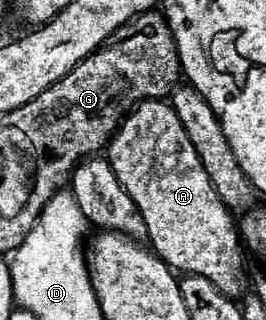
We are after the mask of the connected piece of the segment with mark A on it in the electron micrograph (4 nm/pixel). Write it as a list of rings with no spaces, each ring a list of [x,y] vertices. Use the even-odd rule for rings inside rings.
[[[165,99],[135,104],[108,141],[107,158],[143,217],[153,252],[178,274],[203,275],[223,295],[240,298],[243,245],[234,214],[219,199],[172,104]]]

